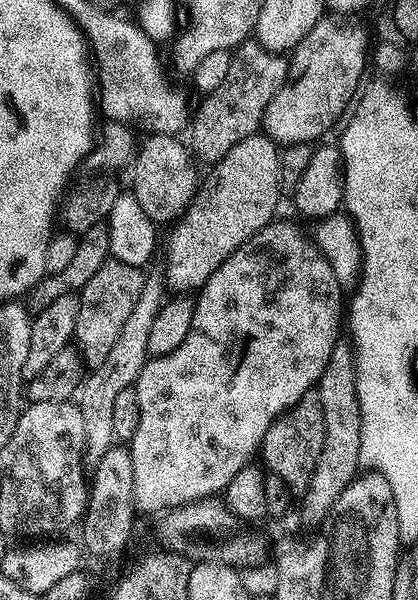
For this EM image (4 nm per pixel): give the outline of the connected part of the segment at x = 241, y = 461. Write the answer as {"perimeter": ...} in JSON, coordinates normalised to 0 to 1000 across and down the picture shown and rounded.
{"perimeter":[[[672,363],[620,383],[560,422],[550,423],[500,463],[467,493],[467,530],[457,530],[457,550],[428,583],[409,583],[409,590],[390,590],[349,598],[342,617],[328,625],[323,642],[333,657],[333,717],[323,717],[323,730],[306,742],[313,770],[323,770],[323,807],[318,810],[318,843],[330,855],[376,853],[435,847],[469,833],[517,828],[536,822],[538,812],[572,790],[572,783],[617,755],[639,717],[682,687],[715,670],[739,653],[751,652],[761,630],[773,623],[773,610],[782,610],[782,597],[792,597],[792,583],[811,572],[813,553],[821,553],[821,482],[801,463],[792,443],[761,417],[756,405],[739,400],[701,373]]]}

